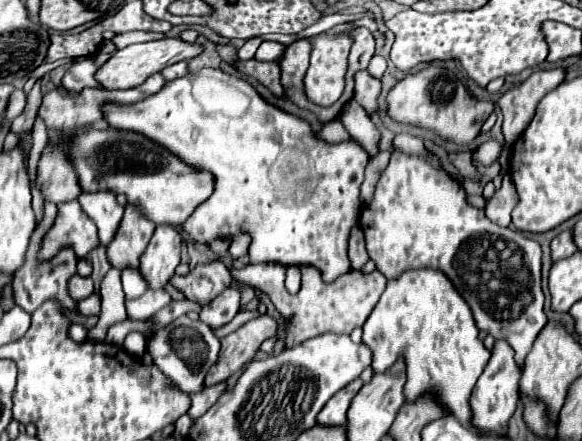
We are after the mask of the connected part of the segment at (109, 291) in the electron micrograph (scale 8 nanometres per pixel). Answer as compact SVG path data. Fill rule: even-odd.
M110 268L100 282L101 312L96 326L88 332L88 338L103 342L108 328L126 320L125 294L121 284L121 272Z

